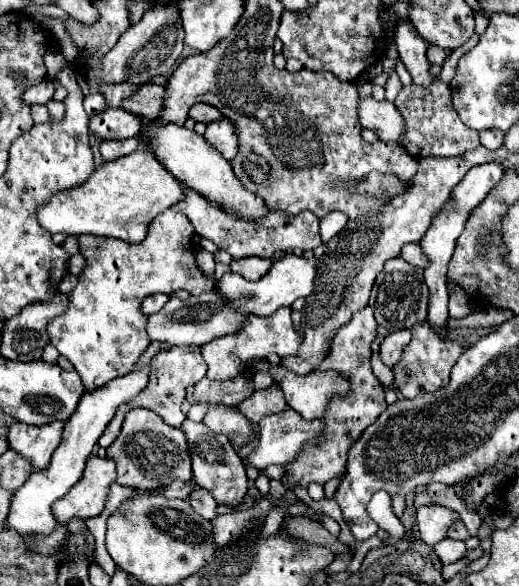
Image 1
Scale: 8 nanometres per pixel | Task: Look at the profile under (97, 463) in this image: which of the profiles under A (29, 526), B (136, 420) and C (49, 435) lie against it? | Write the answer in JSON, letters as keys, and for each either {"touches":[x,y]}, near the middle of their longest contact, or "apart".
{"A":{"touches":[67,492]},"B":{"touches":[114,466]},"C":"apart"}

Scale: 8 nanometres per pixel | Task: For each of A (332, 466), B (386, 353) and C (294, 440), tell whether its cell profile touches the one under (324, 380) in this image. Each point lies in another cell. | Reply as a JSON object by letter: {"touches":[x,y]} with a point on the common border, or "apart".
{"A":{"touches":[337,393]},"B":"apart","C":{"touches":[301,415]}}

